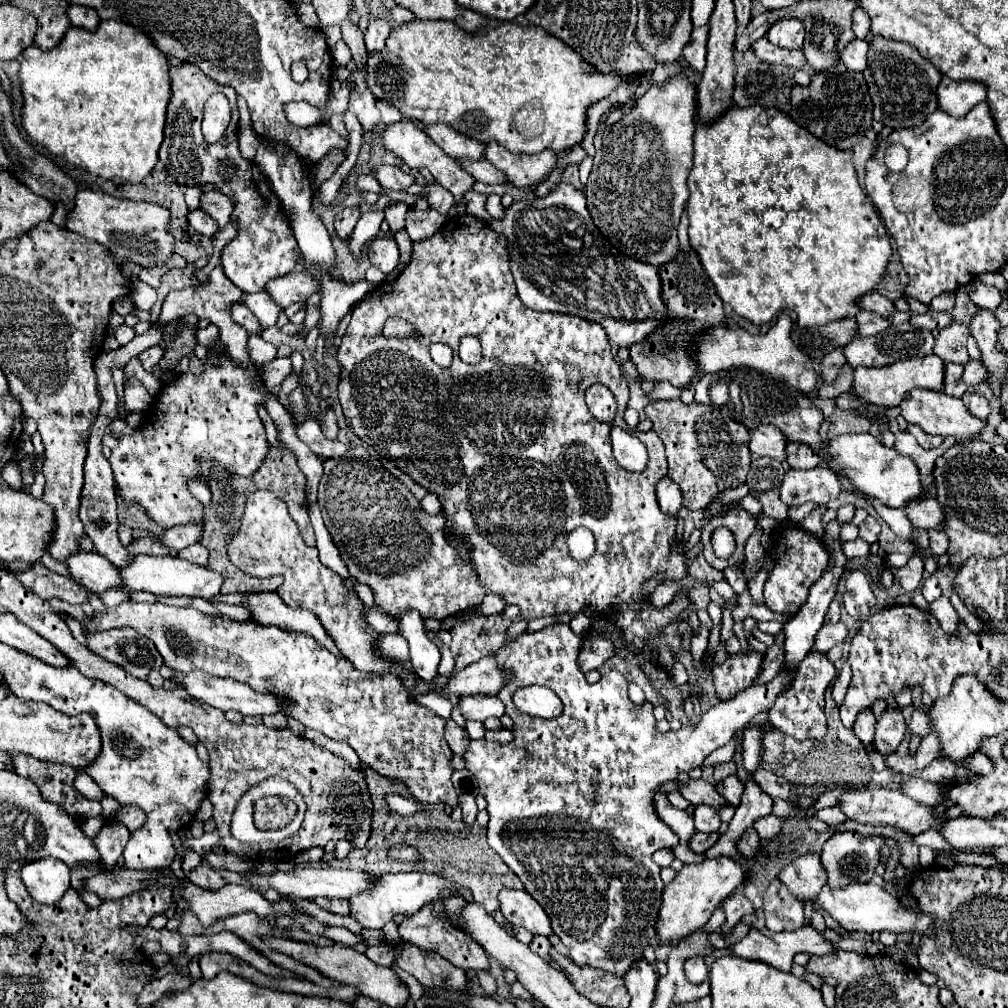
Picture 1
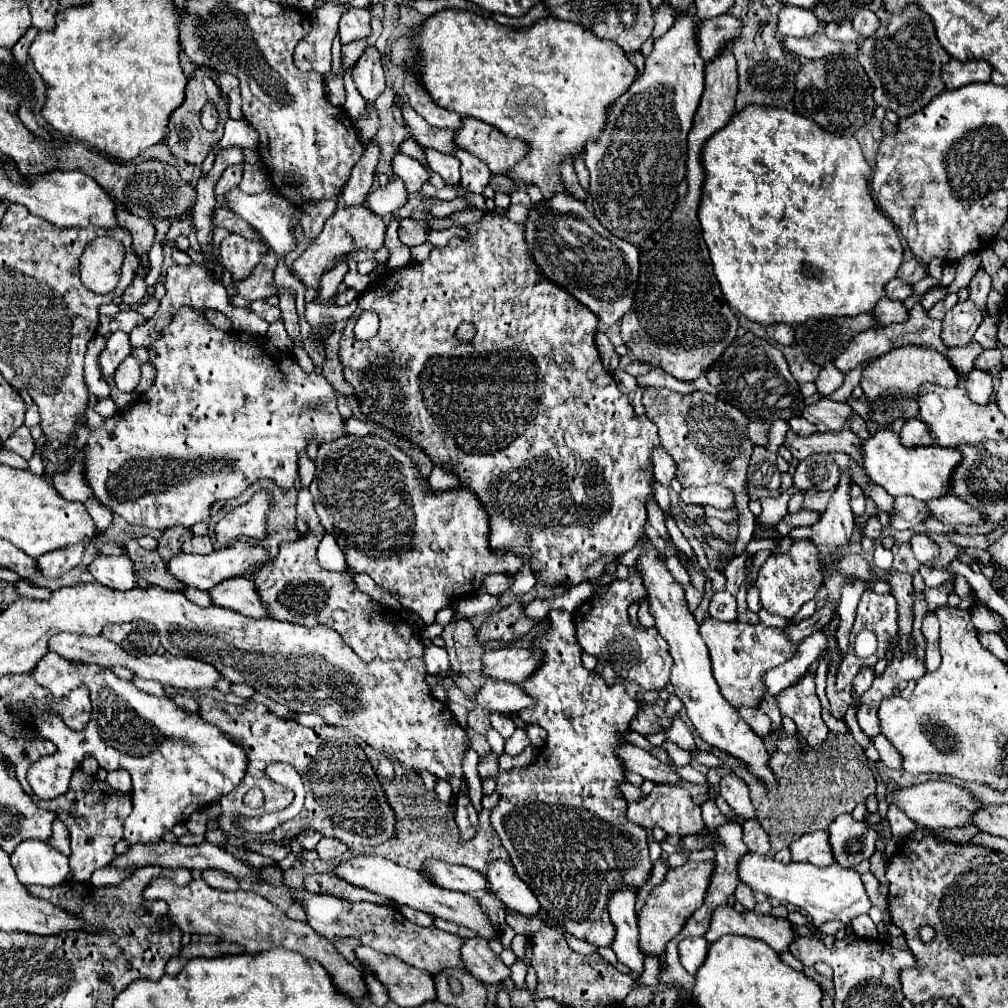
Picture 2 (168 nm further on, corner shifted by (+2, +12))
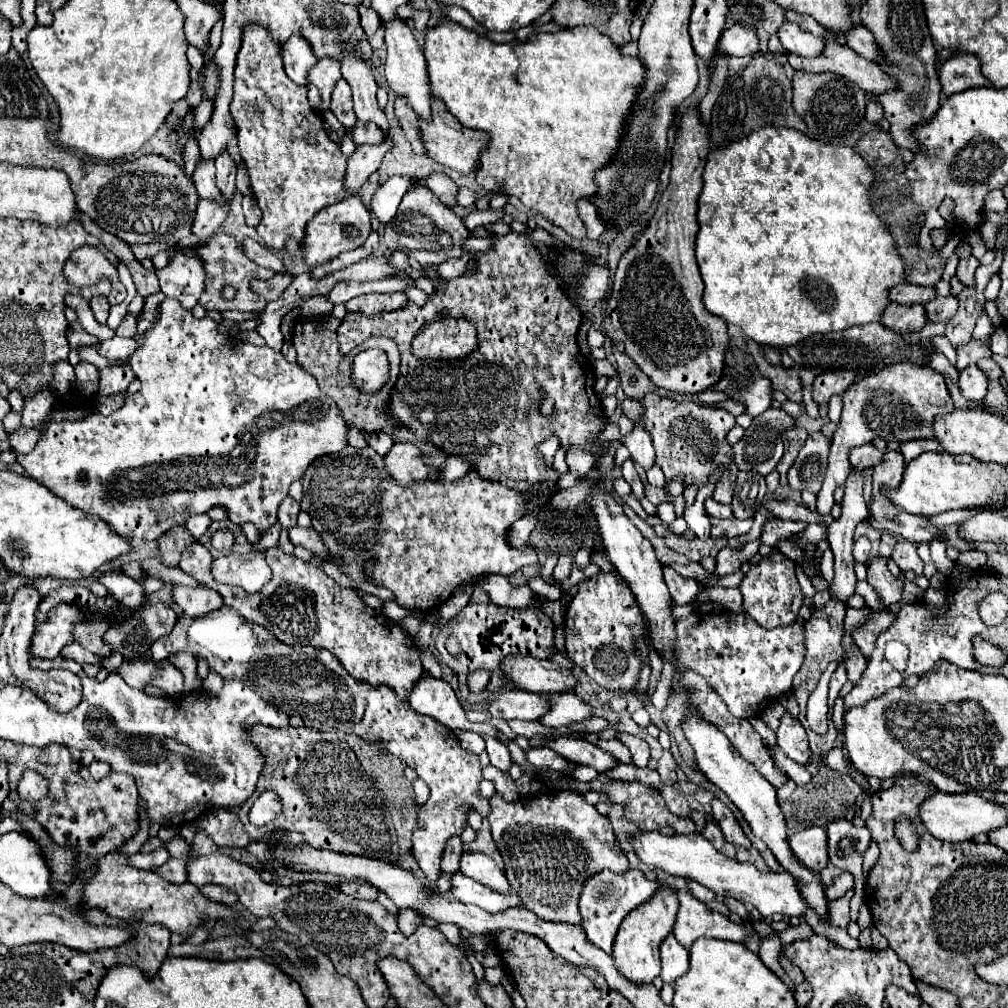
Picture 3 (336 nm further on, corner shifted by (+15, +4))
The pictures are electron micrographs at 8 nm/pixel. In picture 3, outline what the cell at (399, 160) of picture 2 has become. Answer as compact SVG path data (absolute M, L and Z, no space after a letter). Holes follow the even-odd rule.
M421 184L415 186L411 192L407 192L397 210L397 216L389 224L385 224L383 232L383 240L391 252L401 250L415 254L423 266L441 264L447 262L449 258L461 258L465 254L463 244L469 236L471 232L467 230L463 218L459 218L451 208L441 204L441 200L437 200L437 196L433 196L433 192L429 192L429 188ZM445 232L451 236L451 246L441 244Z

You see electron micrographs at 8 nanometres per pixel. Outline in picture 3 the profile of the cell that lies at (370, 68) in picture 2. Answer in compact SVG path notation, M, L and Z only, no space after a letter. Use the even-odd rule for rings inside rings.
M341 78L333 92L331 92L331 106L329 110L337 116L337 120L345 126L345 128L351 128L355 122L357 122L357 116L353 112L353 100L351 100L351 88L349 84Z

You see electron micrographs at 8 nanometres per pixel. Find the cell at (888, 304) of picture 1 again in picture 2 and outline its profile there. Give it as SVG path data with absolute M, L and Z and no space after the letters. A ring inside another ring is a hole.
M898 278L890 280L884 290L886 290L886 298L890 298L890 300L906 300L908 296L912 296L910 284L906 284L906 282L898 280Z

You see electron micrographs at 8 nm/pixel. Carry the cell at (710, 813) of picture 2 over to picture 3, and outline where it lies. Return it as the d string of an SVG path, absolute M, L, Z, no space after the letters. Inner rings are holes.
M707 822L705 830L703 830L703 836L705 836L709 842L713 842L717 850L721 850L721 846L725 844L725 836L723 836L723 832L721 832L721 828L719 828L717 822Z

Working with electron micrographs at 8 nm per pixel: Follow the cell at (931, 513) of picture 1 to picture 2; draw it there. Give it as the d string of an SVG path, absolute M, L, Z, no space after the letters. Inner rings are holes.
M946 494L946 496L940 496L938 500L930 500L926 502L926 508L930 516L938 518L942 524L948 524L948 526L982 524L982 518L984 518L976 508L968 506L954 494Z

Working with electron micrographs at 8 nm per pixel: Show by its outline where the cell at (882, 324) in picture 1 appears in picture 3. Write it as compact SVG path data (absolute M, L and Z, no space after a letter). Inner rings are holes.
M889 304L885 310L885 316L881 318L881 324L887 328L907 334L907 332L921 332L921 328L927 324L925 306L923 304Z

